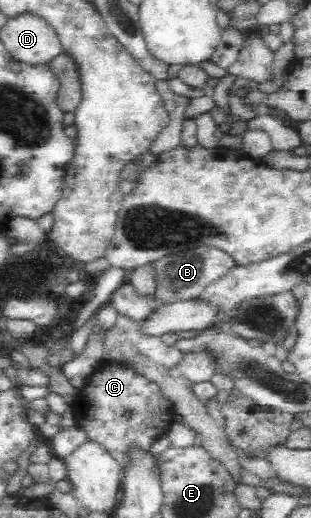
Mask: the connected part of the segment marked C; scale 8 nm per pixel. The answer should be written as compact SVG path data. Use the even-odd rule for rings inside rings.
M102 362L98 367L94 368L88 380L88 385L82 391L79 391L72 403L70 403L75 423L84 427L87 438L98 440L100 444L104 445L108 453L112 454L112 457L115 457L116 461L119 462L120 467L124 467L127 464L125 449L128 445L138 444L150 452L152 441L163 435L165 429L168 429L172 415L174 414L172 403L163 395L159 386L121 362ZM124 412L131 413L129 420L124 420L121 417Z

